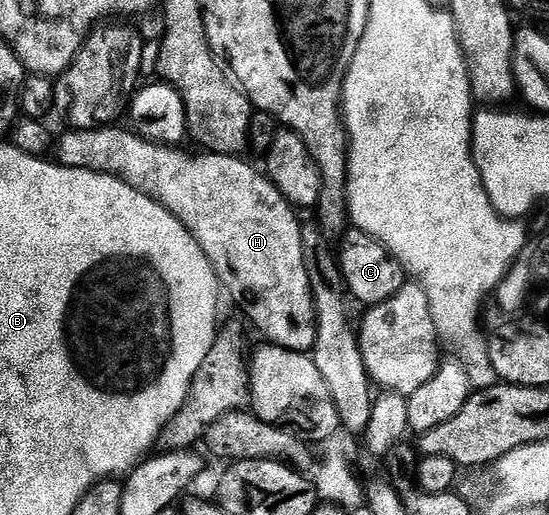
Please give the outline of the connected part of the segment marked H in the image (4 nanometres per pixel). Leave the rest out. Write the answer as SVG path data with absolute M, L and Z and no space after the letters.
M111 126L108 128L93 128L92 130L66 130L56 150L57 163L63 164L65 168L75 168L76 170L92 170L93 172L107 172L109 176L116 176L123 180L128 186L132 186L136 190L140 190L146 196L152 196L158 203L163 204L179 222L187 228L196 238L196 242L200 246L200 250L204 250L204 254L208 258L208 262L212 262L214 273L218 275L221 287L226 288L234 295L236 303L242 307L242 312L258 326L258 332L263 337L263 341L275 344L278 348L287 348L293 352L309 353L316 342L316 334L318 333L318 315L316 314L316 306L314 305L314 285L310 283L310 266L308 263L308 244L302 241L302 228L298 225L299 213L291 206L291 204L283 198L280 190L276 190L274 183L270 181L261 171L258 172L250 164L245 164L242 158L238 156L221 156L219 152L199 151L199 156L193 156L190 152L185 152L185 147L171 146L169 144L156 144L152 140L146 140L133 130L125 132L122 126Z

